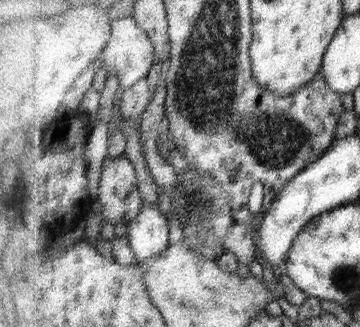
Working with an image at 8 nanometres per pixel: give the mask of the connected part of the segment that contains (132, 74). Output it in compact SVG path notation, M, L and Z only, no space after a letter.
M124 18L123 20L113 20L112 22L112 40L108 43L100 59L91 67L96 70L97 67L108 67L112 71L116 71L118 81L120 81L120 90L126 90L131 86L148 76L148 72L152 70L156 62L156 49L154 49L154 41L146 30L143 30L138 22L132 18Z

